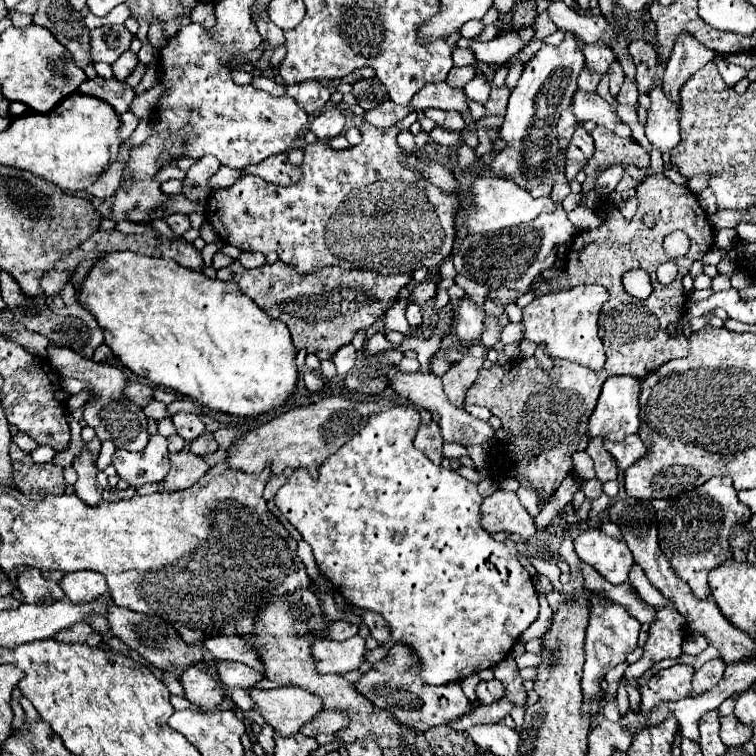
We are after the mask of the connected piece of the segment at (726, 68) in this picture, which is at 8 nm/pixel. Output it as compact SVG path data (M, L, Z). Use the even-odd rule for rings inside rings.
M714 59L714 63L716 63L720 75L724 77L724 81L730 83L730 87L734 87L734 83L740 81L742 77L746 77L746 73L748 73L746 69L743 69L740 66L730 65L730 63L726 63L726 61L718 61L718 59Z

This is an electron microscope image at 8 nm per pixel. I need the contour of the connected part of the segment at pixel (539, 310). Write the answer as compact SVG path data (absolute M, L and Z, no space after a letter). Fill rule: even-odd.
M578 285L568 291L540 295L522 309L524 337L544 345L544 351L552 357L584 365L592 371L602 371L606 355L602 339L598 337L598 315L606 301L608 291L600 285Z

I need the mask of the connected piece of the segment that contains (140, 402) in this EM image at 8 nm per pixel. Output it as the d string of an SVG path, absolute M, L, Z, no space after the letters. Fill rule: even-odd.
M128 383L122 393L128 401L132 401L138 407L144 407L152 399L152 387L148 387L144 383Z

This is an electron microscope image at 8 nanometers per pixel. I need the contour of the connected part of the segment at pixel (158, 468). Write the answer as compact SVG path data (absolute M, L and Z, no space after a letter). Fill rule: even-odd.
M150 435L148 445L140 453L126 449L116 449L112 465L120 479L132 487L142 487L146 483L160 483L170 469L168 461L168 441L162 435Z

